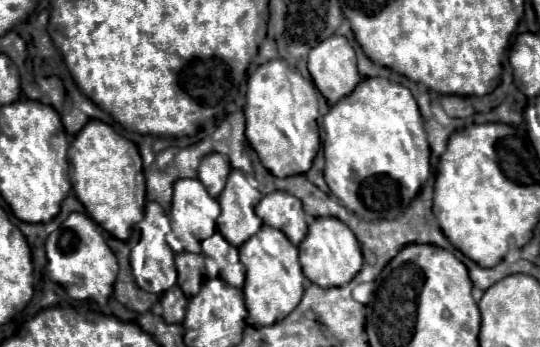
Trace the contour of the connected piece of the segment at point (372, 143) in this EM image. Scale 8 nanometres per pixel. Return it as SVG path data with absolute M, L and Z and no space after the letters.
M362 78L352 94L330 108L322 124L326 158L324 180L330 192L362 220L394 220L400 216L432 173L424 122L410 90L386 78Z

